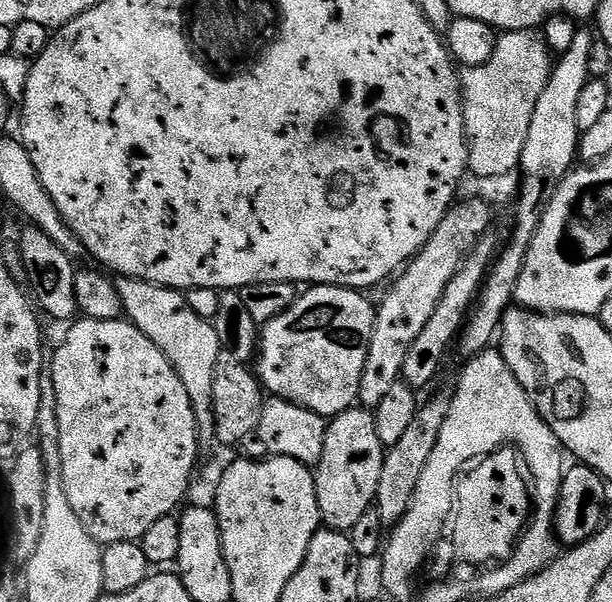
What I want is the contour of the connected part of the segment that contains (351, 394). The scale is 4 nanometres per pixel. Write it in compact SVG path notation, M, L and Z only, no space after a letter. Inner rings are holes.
M315 285L305 290L307 293L295 296L291 305L284 312L276 315L276 319L272 319L267 325L261 326L260 329L260 352L256 357L256 376L262 382L263 390L269 396L279 397L285 401L296 403L300 407L304 407L308 411L312 411L316 415L333 419L340 416L344 411L355 408L358 401L358 392L360 391L360 379L364 375L364 367L368 359L368 351L370 350L370 340L372 339L372 331L374 330L374 314L376 312L375 302L369 301L365 292L357 289L345 289L343 285Z

